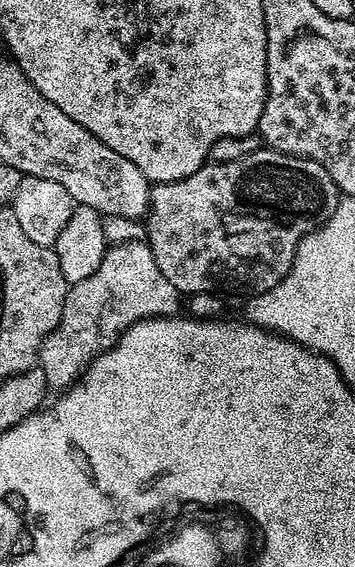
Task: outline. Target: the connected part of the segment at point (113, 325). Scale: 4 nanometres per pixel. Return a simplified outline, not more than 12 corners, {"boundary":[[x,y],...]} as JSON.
{"boundary":[[113,242],[40,347],[71,387],[143,319],[177,314],[147,242]]}

